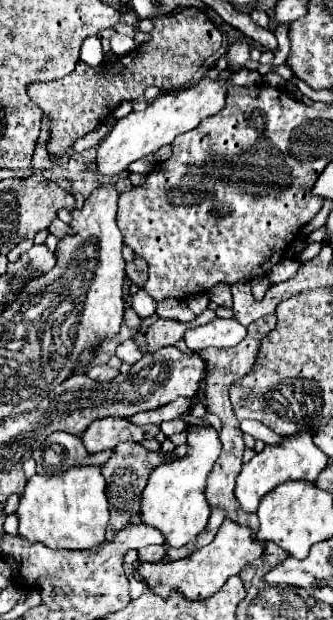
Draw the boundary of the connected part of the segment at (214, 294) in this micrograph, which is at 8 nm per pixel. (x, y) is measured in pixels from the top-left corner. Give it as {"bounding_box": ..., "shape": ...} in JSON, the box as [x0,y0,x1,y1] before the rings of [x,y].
{"bounding_box":[209,284,231,308],"shape":[[[217,284],[209,290],[209,300],[215,302],[217,306],[225,306],[225,308],[231,308],[231,290],[227,284]]]}

